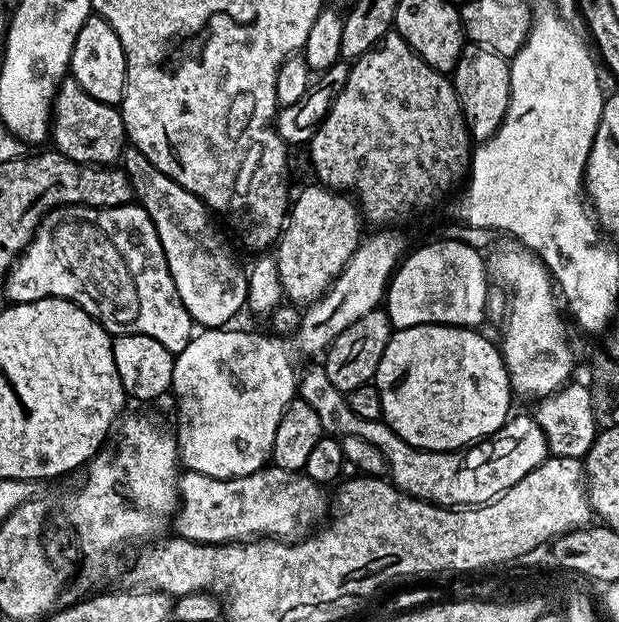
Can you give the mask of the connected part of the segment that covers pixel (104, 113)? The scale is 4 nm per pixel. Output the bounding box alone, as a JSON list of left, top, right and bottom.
[52,80,127,166]

